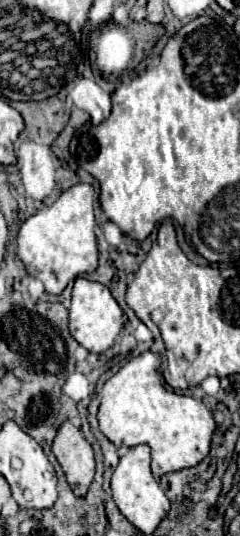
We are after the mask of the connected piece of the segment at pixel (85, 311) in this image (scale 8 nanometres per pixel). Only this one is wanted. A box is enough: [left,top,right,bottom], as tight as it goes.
[70,277,124,353]

